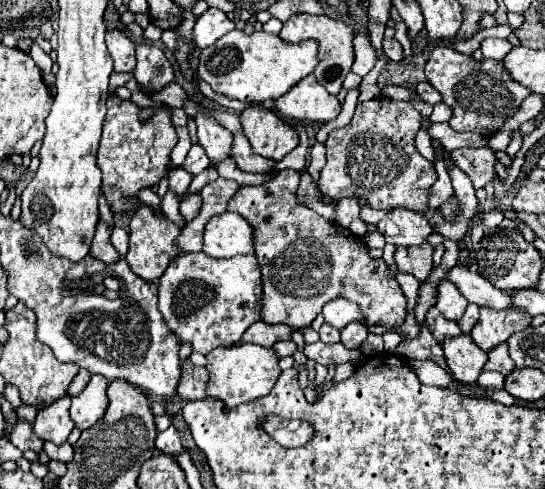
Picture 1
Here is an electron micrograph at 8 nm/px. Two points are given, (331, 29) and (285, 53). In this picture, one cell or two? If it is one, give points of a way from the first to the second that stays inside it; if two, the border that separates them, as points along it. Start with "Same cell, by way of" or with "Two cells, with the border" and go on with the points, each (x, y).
Two cells, with the border (280, 35), (286, 42), (289, 43), (298, 43), (305, 39), (314, 39), (318, 41), (320, 63), (316, 66), (313, 75)

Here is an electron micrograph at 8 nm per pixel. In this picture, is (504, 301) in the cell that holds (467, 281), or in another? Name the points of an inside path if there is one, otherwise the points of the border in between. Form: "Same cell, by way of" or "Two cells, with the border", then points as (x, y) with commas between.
Same cell, by way of (483, 286)

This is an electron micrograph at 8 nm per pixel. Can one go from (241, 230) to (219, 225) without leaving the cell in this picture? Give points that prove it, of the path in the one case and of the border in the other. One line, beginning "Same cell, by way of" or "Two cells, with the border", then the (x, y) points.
Same cell, by way of (232, 224)

